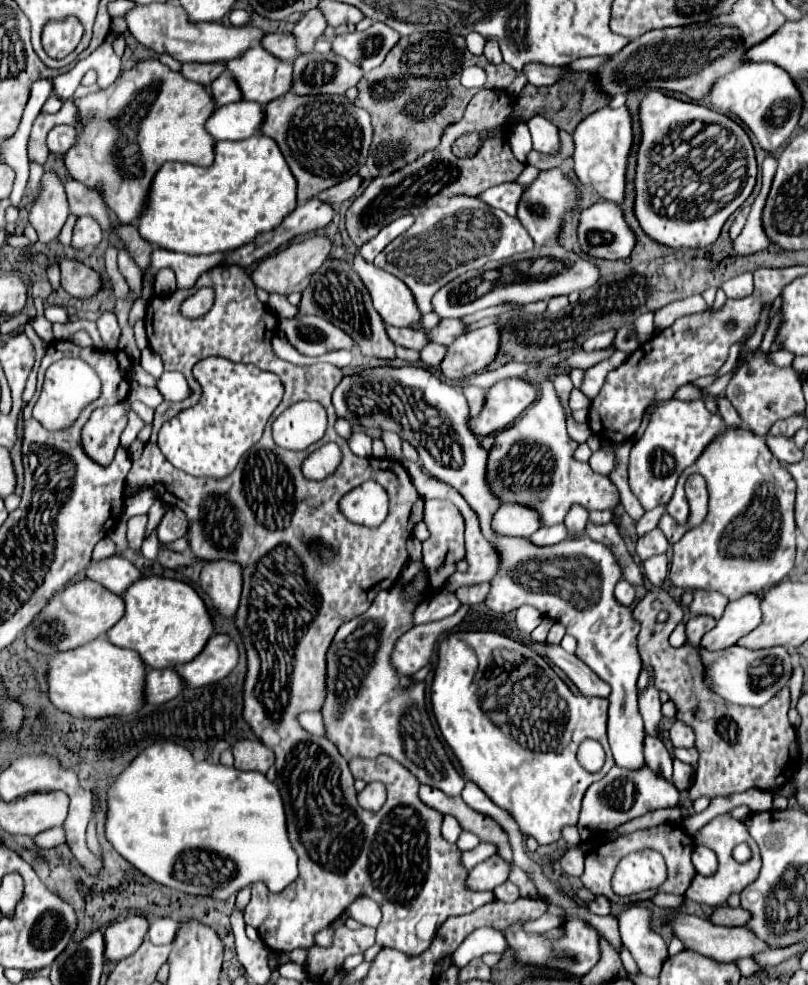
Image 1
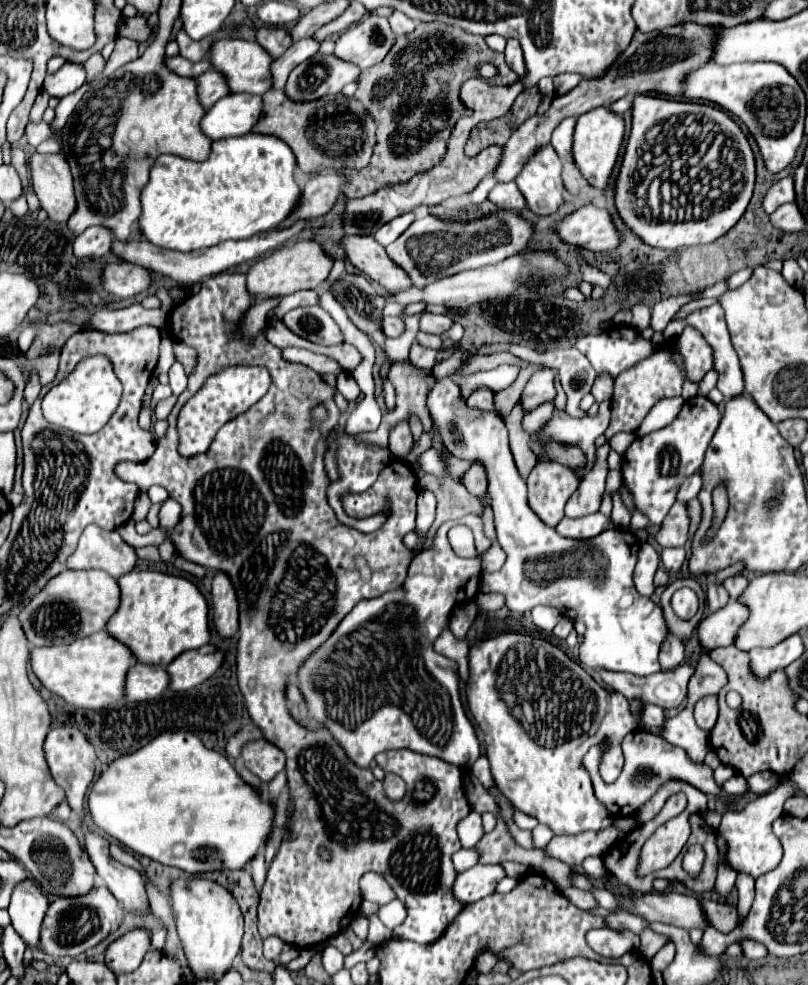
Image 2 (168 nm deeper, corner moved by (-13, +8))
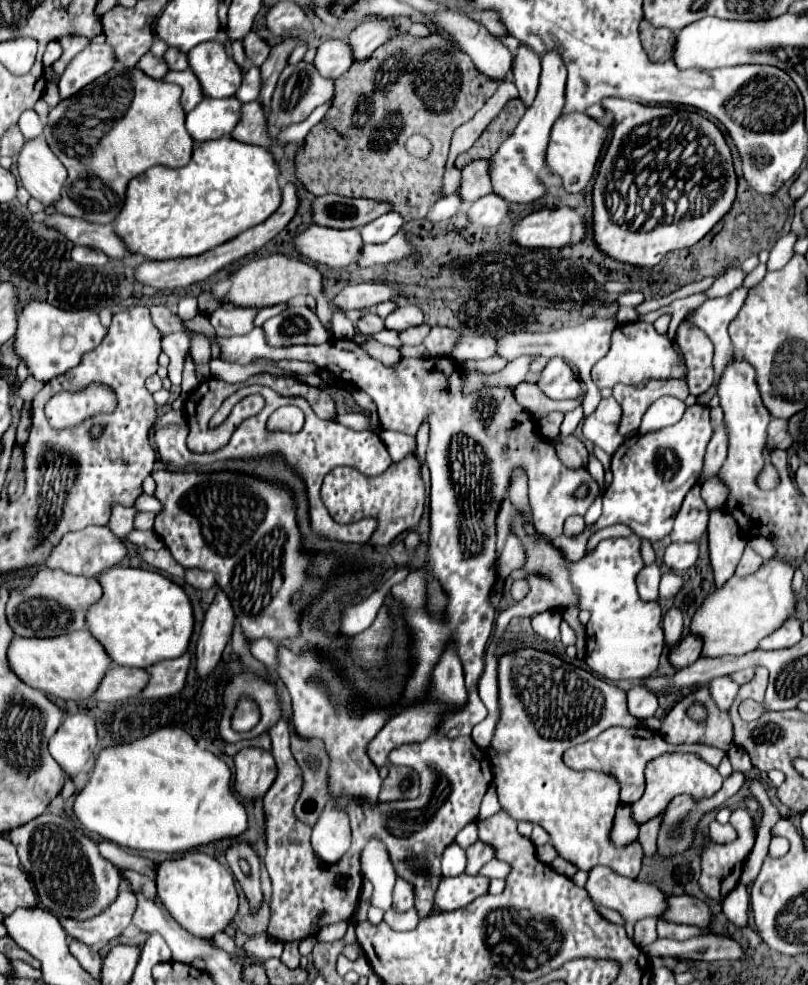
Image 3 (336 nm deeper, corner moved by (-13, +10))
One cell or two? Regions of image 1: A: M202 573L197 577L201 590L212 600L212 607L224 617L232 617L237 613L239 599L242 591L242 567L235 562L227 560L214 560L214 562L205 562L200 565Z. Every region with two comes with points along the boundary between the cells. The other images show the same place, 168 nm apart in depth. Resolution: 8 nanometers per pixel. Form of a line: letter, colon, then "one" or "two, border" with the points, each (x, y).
A: one

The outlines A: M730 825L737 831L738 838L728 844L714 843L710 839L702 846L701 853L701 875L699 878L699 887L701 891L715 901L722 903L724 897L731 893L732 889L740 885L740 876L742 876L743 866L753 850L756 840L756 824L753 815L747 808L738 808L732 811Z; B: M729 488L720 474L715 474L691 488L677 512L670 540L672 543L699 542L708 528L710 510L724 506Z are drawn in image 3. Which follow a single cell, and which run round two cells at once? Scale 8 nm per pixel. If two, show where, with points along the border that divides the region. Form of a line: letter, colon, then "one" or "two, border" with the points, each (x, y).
A: one
B: two, border (700, 483), (700, 497), (710, 509)

